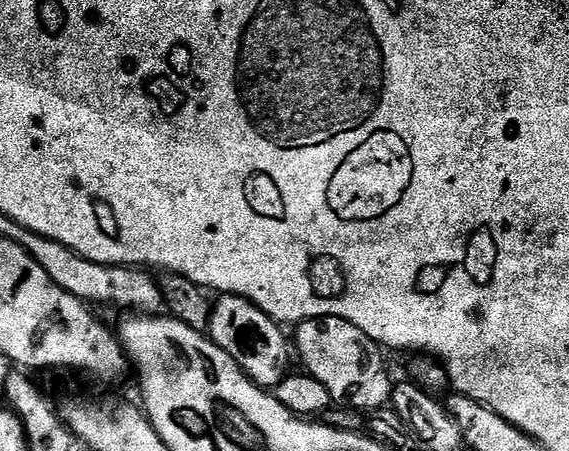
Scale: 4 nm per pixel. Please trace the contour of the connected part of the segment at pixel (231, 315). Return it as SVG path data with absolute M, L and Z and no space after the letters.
M220 294L217 299L208 321L207 337L218 344L218 348L222 348L222 352L226 352L226 356L238 364L238 368L242 368L251 382L269 392L275 391L276 386L282 384L294 370L294 346L289 335L288 338L284 335L285 327L262 312L262 308L255 306L248 298L237 294Z

